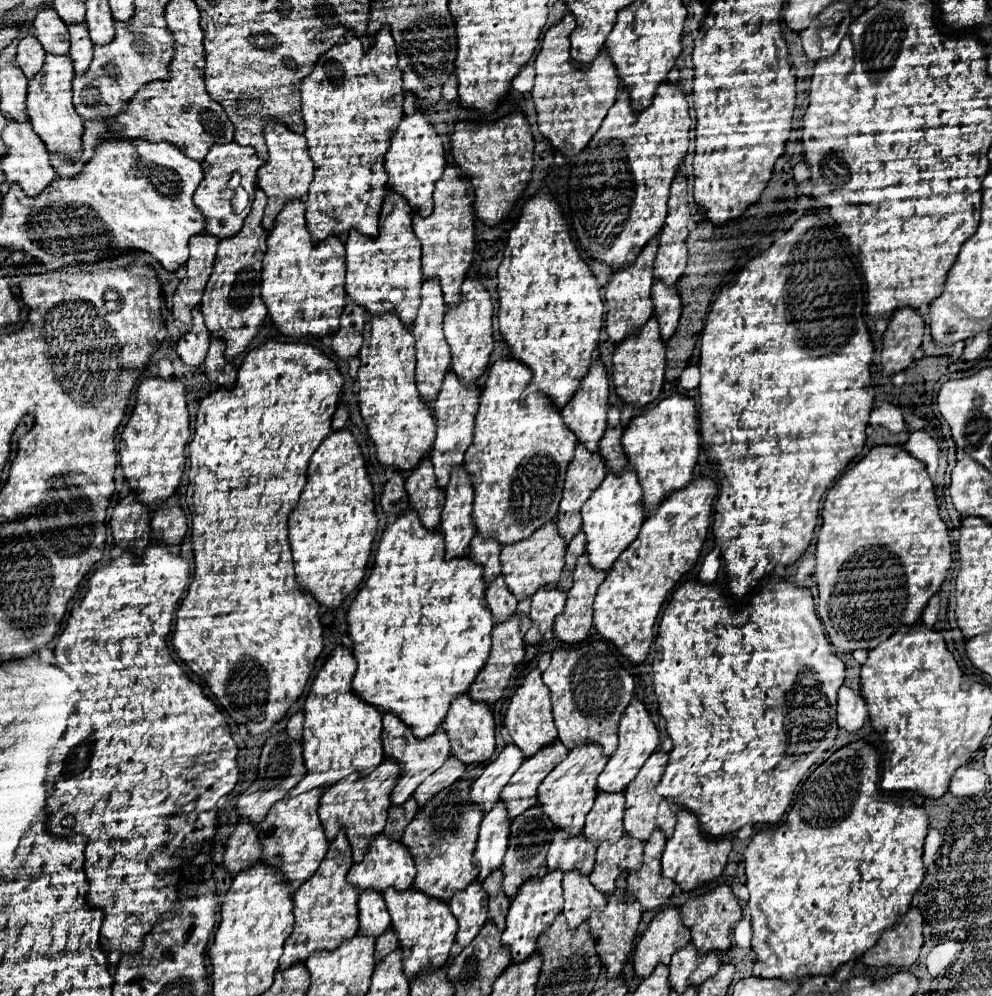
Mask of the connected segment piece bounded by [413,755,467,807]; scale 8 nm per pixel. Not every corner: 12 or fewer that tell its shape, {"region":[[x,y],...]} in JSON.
{"region":[[449,755],[429,779],[417,787],[423,807],[435,793],[457,781],[467,765]]}

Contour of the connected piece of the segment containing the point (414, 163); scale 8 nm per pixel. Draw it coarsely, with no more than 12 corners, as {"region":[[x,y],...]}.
{"region":[[403,115],[385,155],[389,187],[433,211],[445,149],[427,115]]}

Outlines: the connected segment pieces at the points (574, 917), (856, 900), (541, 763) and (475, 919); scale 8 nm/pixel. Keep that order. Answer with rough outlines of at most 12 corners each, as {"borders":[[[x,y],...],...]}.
{"borders":[[[565,873],[563,913],[571,929],[607,897],[589,875]],[[859,739],[745,849],[761,977],[831,975],[923,881]],[[541,747],[501,791],[511,819],[537,805],[537,787],[569,749]],[[475,879],[449,899],[467,947],[487,921],[487,893]]]}

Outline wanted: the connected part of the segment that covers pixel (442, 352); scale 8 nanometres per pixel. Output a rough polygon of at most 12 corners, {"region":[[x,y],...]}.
{"region":[[425,279],[411,333],[427,403],[451,369],[439,281]]}

